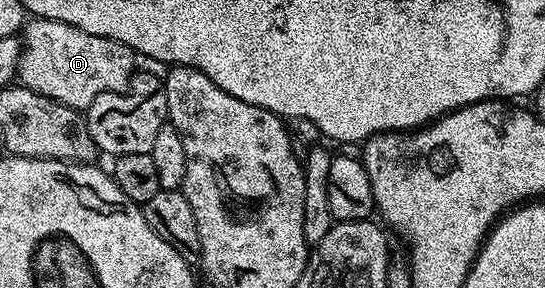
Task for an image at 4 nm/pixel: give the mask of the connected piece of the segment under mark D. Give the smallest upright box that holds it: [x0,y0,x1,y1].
[17,18,136,110]

